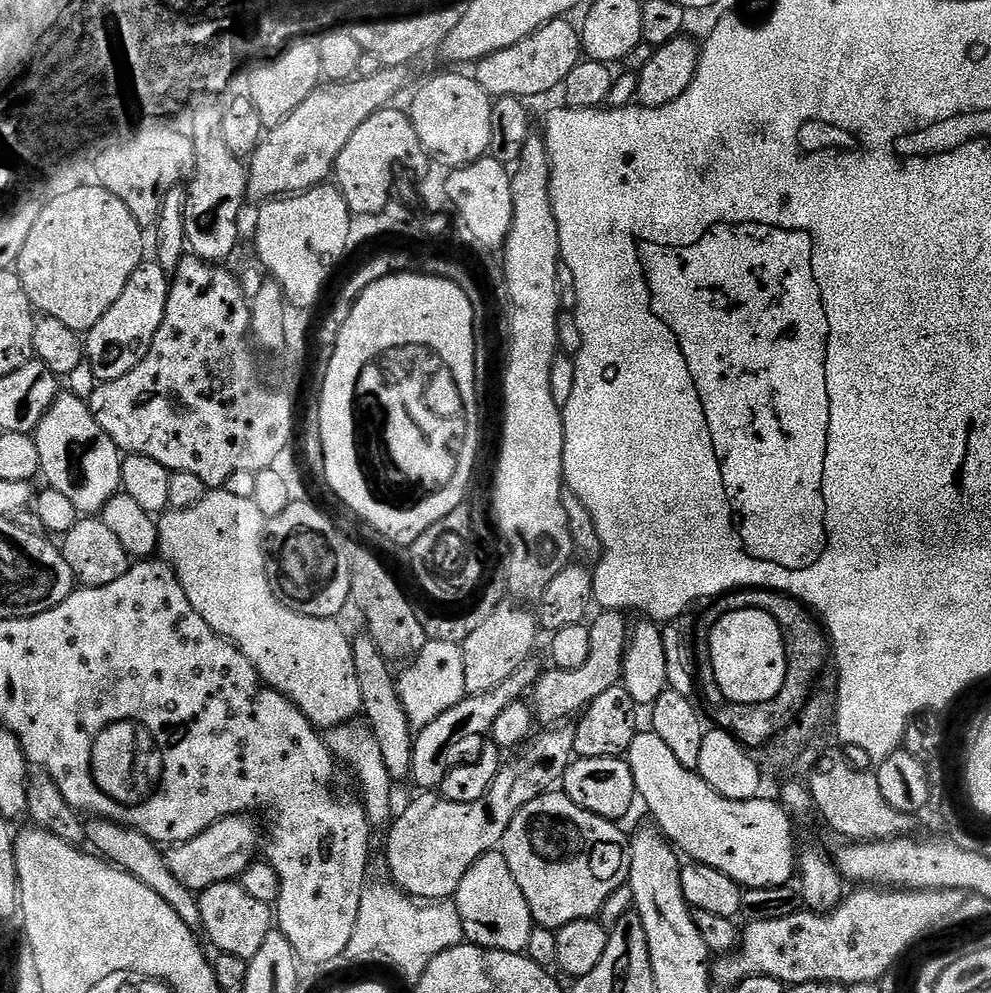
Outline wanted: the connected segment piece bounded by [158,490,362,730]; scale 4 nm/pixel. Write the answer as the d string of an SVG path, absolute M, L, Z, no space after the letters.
M208 490L205 491L202 502L198 502L193 508L168 510L159 517L160 547L158 552L164 563L170 565L176 571L176 577L182 586L182 590L186 590L186 598L190 598L190 606L194 606L194 610L198 610L198 614L202 614L202 618L206 618L208 625L218 635L223 636L225 640L229 640L238 650L242 650L242 654L246 654L246 658L250 658L250 662L256 667L256 672L261 681L267 684L269 688L273 688L275 692L281 692L286 699L296 704L298 710L302 710L302 714L306 714L306 718L311 724L315 724L317 729L327 730L339 724L345 724L347 720L357 719L361 715L362 705L360 691L358 690L358 674L354 670L352 640L336 625L337 621L335 619L323 620L313 616L303 616L294 610L290 610L280 601L275 590L272 589L270 578L267 574L264 545L265 523L266 517L262 514L262 510L258 510L258 506L251 499L238 498L235 494L230 494L223 490Z

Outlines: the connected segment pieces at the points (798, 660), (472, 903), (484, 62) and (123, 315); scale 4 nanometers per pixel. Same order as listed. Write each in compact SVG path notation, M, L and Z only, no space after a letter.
M748 589L749 608L762 609L778 622L783 636L783 646L786 647L786 680L782 688L772 699L764 703L734 704L731 702L721 705L715 712L717 727L731 734L740 744L750 750L767 745L782 730L800 716L811 699L814 682L830 656L830 642L825 634L823 625L811 612L807 605L782 592L772 589Z
M503 851L488 852L478 858L478 862L470 866L470 870L466 870L456 891L454 903L462 918L462 930L467 943L503 952L523 953L527 949L534 921L526 902L526 894L518 890L518 882L514 882L514 874L510 874L510 866L506 866Z
M561 18L552 20L549 24L544 24L534 34L522 38L522 42L514 42L514 46L506 46L506 50L498 50L489 56L483 56L475 65L474 78L486 90L488 95L495 98L498 96L518 96L529 98L528 96L544 96L547 92L552 92L563 85L566 74L574 70L574 66L582 59L582 41L577 25L571 19Z
M157 262L148 263L141 263L140 267L134 270L130 282L126 282L126 290L122 290L122 298L118 298L118 302L114 302L114 306L110 306L110 310L106 310L106 314L102 314L99 322L86 333L86 361L93 368L97 381L117 380L130 374L130 370L134 370L134 366L138 366L138 362L146 358L154 342L154 334L158 334L158 326L162 326L170 276Z

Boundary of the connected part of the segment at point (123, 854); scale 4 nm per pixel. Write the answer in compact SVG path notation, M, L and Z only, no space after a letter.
M93 819L87 825L87 830L88 844L96 847L97 849L93 849L105 861L129 872L131 876L138 878L138 882L150 886L150 890L154 890L154 894L158 894L162 902L166 902L166 906L170 906L170 910L174 910L174 914L178 914L178 918L186 922L186 926L193 930L200 928L200 902L197 893L191 892L186 886L182 886L182 882L178 882L178 878L174 878L161 845L148 836L143 836L138 830L127 828L124 824L115 824L113 820Z

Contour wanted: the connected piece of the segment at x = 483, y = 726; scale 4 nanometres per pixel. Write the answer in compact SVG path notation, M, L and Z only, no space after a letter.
M536 658L526 660L510 678L506 678L501 685L476 695L465 695L458 706L450 706L446 714L438 714L434 722L430 722L424 728L415 733L412 741L412 771L410 773L411 783L416 783L420 790L436 790L446 778L449 768L457 763L456 751L463 746L467 740L475 736L487 737L494 726L494 718L506 710L506 706L517 703L520 696L529 691L535 684L537 678L542 675L542 667Z

